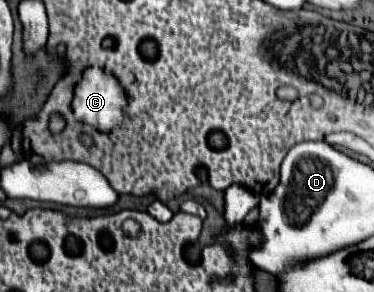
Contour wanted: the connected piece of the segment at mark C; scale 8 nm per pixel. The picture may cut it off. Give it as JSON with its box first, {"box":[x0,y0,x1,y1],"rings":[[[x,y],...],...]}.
{"box":[72,67,126,133],"rings":[[[98,67],[84,71],[72,101],[72,109],[80,121],[108,133],[120,127],[124,107],[126,95],[110,73]]]}

